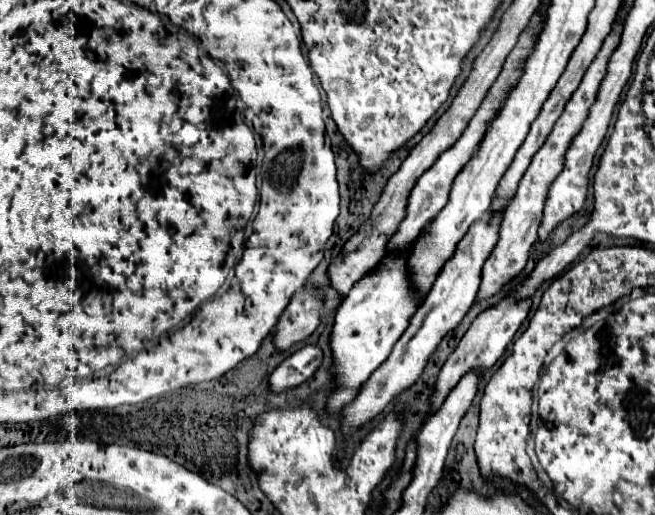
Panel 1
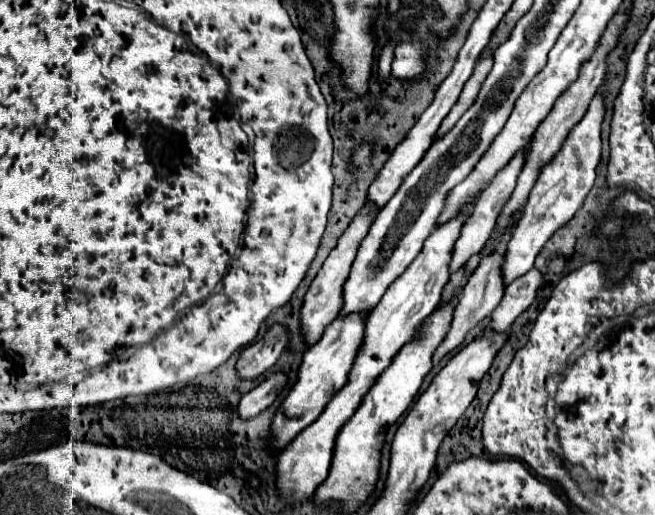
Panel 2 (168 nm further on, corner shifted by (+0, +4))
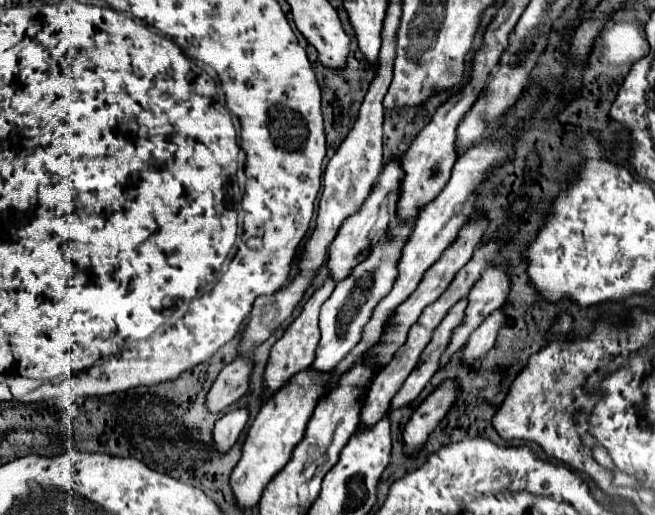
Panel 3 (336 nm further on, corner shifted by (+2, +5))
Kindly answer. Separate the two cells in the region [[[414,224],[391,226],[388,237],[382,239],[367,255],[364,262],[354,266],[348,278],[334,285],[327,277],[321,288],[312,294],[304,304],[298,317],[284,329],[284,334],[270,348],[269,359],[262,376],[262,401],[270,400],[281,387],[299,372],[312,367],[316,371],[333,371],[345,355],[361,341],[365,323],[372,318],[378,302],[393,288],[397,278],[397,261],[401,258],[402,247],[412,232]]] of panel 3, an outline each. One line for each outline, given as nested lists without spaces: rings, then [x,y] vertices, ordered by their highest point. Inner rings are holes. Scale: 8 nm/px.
[[[414,224],[391,226],[388,237],[382,239],[367,255],[364,262],[354,266],[348,278],[341,279],[335,285],[331,296],[321,306],[319,331],[321,337],[317,345],[315,359],[311,364],[312,370],[333,371],[333,368],[345,358],[345,355],[361,341],[365,323],[372,318],[373,310],[378,302],[393,288],[397,278],[397,261],[401,258],[402,247],[412,232]]]
[[[327,277],[323,286],[318,288],[318,290],[312,294],[311,298],[309,298],[304,304],[298,317],[292,319],[292,323],[284,329],[284,334],[281,335],[275,343],[273,343],[262,376],[261,399],[263,402],[273,398],[273,395],[277,394],[277,392],[281,390],[281,387],[285,387],[285,385],[290,383],[290,379],[293,379],[294,375],[306,370],[311,367],[311,364],[313,364],[317,345],[321,337],[319,331],[321,306],[331,296],[334,288],[334,281],[332,281],[330,277]]]

